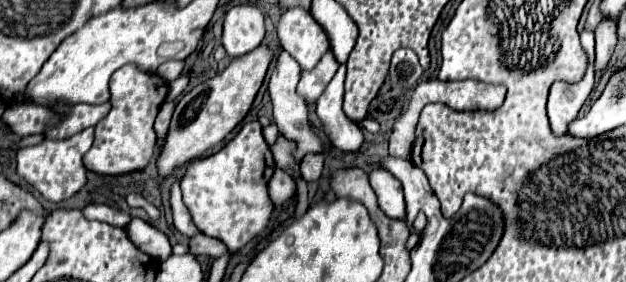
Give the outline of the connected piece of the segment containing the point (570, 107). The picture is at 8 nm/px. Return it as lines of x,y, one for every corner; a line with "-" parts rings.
582,33
582,47
588,53
588,69
578,83
558,81
550,87
548,119
554,135
564,135
568,123
578,115
594,87
594,33

